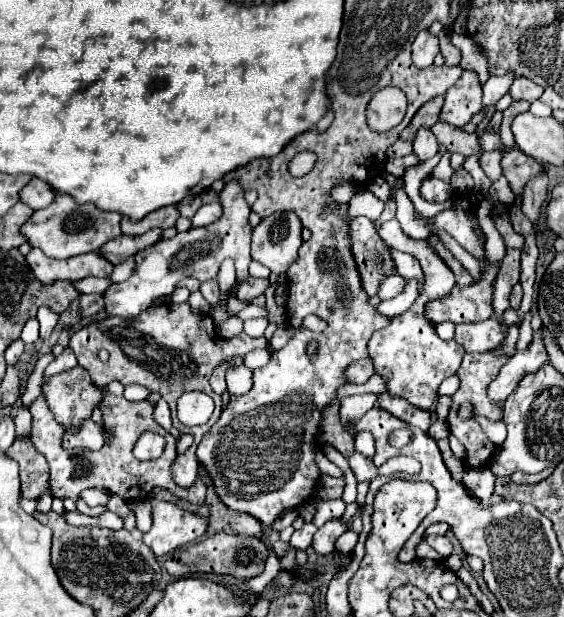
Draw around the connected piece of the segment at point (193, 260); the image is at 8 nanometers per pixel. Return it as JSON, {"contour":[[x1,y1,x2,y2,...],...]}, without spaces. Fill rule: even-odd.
{"contour":[[237,182,225,184,221,192,221,206,223,218,205,226,205,228,191,228,187,232,177,234,171,240,161,240,141,252,135,254,137,268,133,276,121,284,111,284,105,292,105,312,109,316,121,318,135,318,147,306,153,304,159,296,169,296,175,286,185,278,197,278,201,282,215,278,219,266,225,258,235,260,237,280,247,278,247,268,251,262,251,226,249,226,249,212,251,208,245,202,245,190]]}

